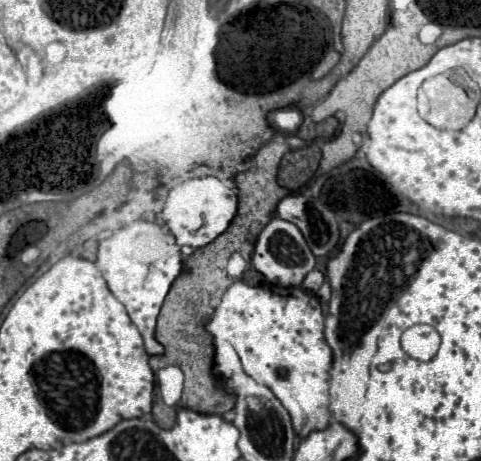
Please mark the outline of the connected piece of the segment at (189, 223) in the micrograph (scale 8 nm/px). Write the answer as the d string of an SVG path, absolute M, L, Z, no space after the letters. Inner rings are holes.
M205 176L205 178L191 178L181 184L177 184L163 208L161 208L161 218L167 224L169 232L175 236L175 242L179 246L191 246L191 248L201 248L209 242L213 242L219 234L223 234L237 214L237 192L227 188L221 180L215 176Z

